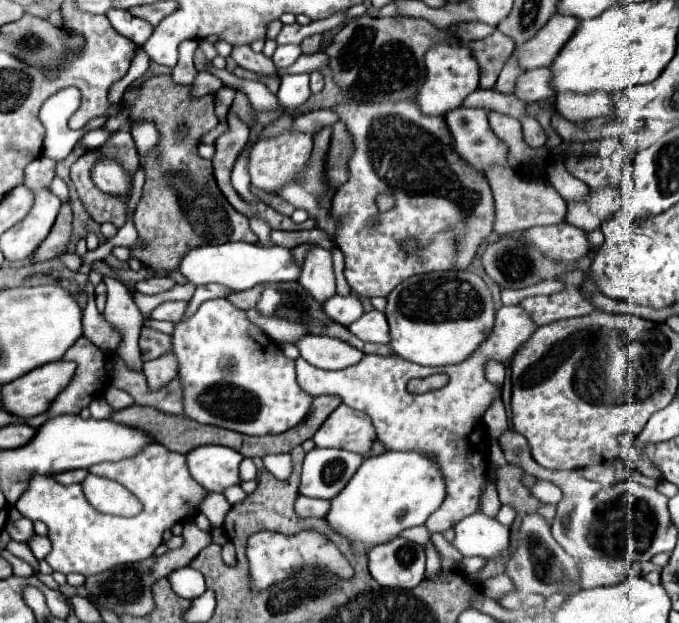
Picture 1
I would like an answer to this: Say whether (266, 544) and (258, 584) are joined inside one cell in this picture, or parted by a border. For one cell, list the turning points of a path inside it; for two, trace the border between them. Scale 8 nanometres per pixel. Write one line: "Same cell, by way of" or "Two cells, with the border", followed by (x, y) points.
Same cell, by way of (259, 559)

